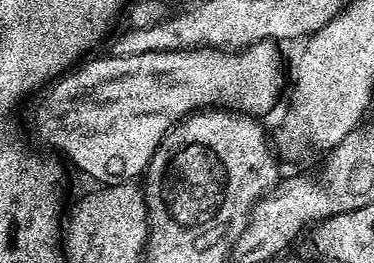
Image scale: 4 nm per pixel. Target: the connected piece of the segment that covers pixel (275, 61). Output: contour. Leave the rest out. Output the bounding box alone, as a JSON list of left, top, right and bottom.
[32,40,286,184]

